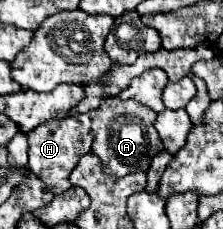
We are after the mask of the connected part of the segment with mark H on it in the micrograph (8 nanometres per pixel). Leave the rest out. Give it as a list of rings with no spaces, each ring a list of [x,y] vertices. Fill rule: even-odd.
[[[75,115],[59,121],[45,121],[29,135],[29,169],[39,177],[55,195],[71,189],[69,173],[75,169],[77,161],[91,151],[91,119],[89,115]]]

